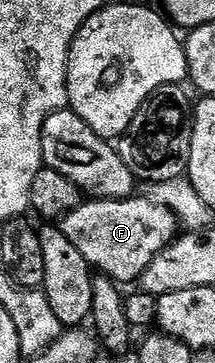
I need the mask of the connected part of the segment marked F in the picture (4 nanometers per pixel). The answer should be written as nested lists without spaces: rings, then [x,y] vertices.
[[[141,194],[125,200],[87,199],[60,221],[64,238],[84,254],[91,269],[119,286],[127,286],[133,280],[135,283],[148,262],[177,237],[179,226],[177,216],[167,203],[160,204]]]

